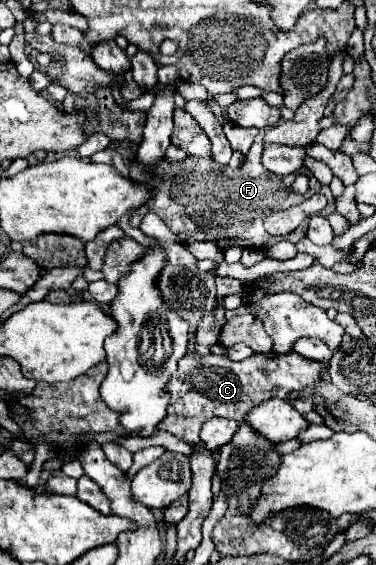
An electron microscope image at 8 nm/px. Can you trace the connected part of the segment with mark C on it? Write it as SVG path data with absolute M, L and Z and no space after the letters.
M186 353L178 361L178 371L170 377L168 385L164 387L170 395L168 413L160 421L156 429L168 431L182 439L188 445L196 445L200 441L202 425L212 417L228 417L242 421L244 413L252 409L252 405L266 401L270 397L280 397L292 403L298 413L312 411L312 389L320 379L320 371L326 363L310 361L300 357L298 353L286 355L264 355L254 353L244 361L230 361L224 355L198 355Z

